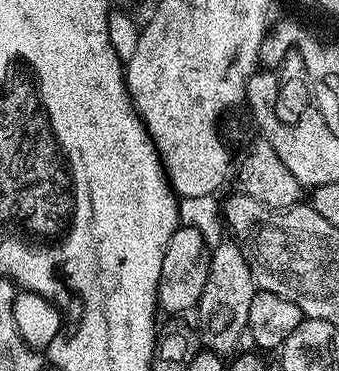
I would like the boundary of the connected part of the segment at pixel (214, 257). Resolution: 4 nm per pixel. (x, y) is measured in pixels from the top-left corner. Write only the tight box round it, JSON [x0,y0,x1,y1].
[194,239,257,355]

